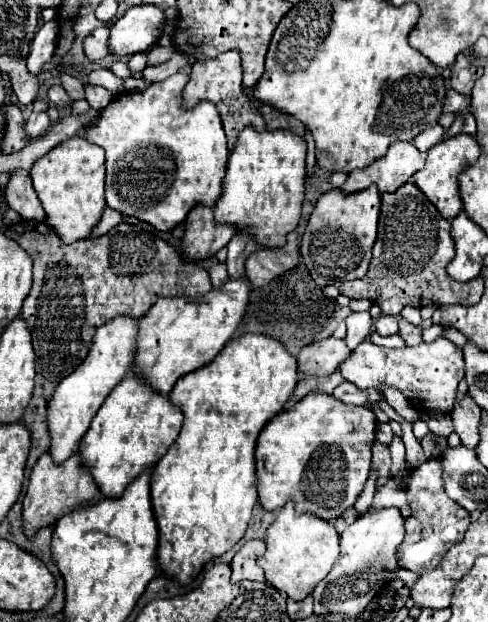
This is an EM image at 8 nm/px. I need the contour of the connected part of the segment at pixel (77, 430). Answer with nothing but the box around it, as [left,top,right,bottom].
[48,316,138,462]

